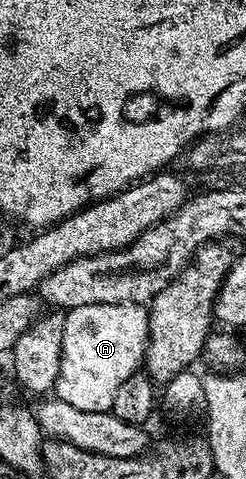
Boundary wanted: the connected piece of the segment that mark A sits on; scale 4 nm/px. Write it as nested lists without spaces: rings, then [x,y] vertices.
[[[99,303],[71,308],[64,316],[60,368],[54,388],[55,398],[83,411],[111,411],[114,393],[126,377],[137,374],[148,349],[148,309],[143,303]]]

